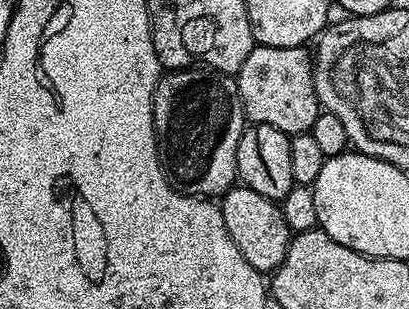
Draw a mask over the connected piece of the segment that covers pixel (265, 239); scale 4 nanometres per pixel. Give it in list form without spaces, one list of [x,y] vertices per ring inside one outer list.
[[[244,184],[234,185],[219,202],[223,224],[227,224],[227,232],[231,240],[235,240],[235,248],[243,252],[243,260],[251,264],[251,268],[262,272],[272,272],[283,264],[283,256],[289,247],[291,231],[283,220],[280,205],[267,196],[259,196],[251,187]]]

